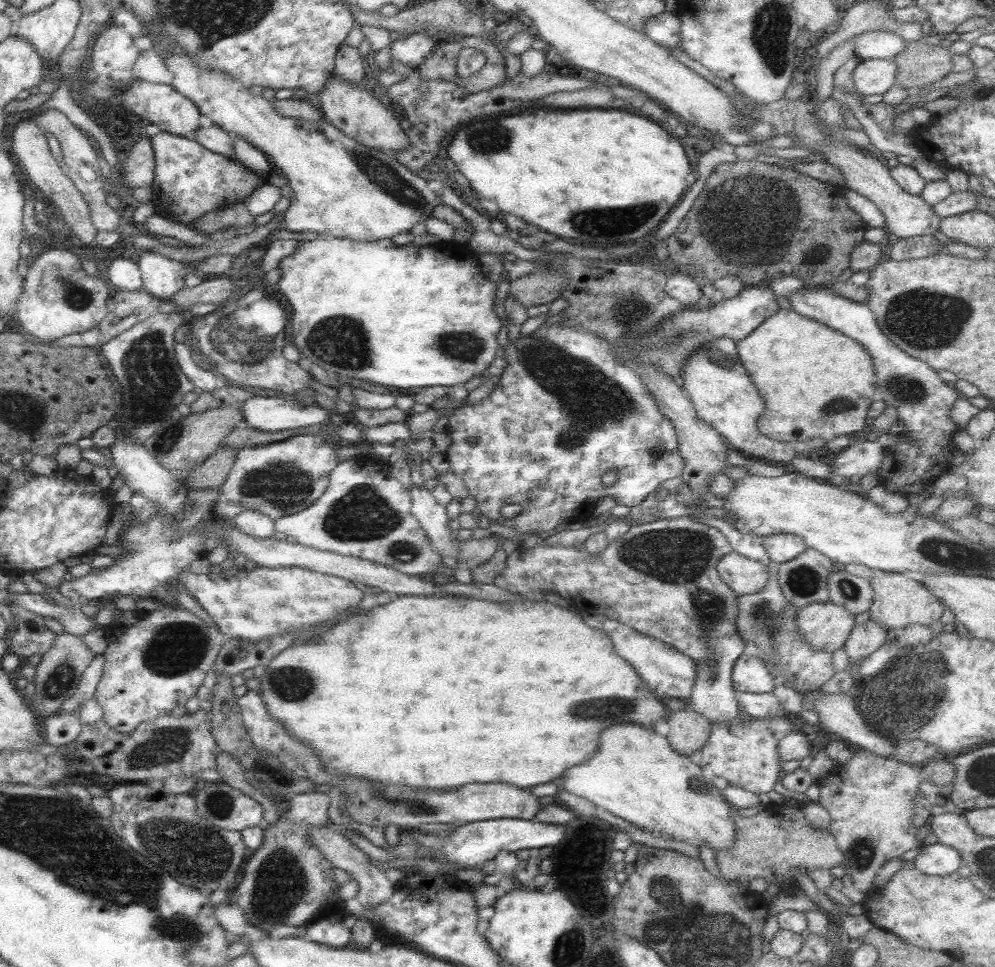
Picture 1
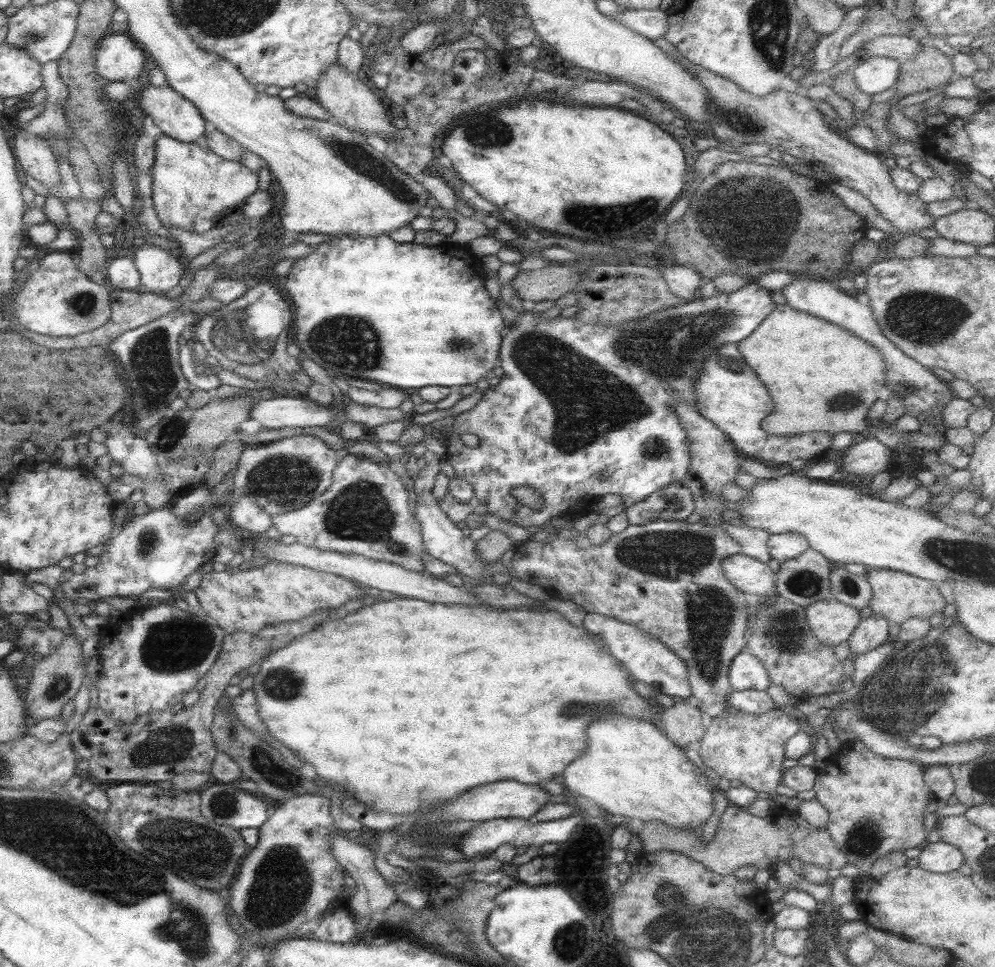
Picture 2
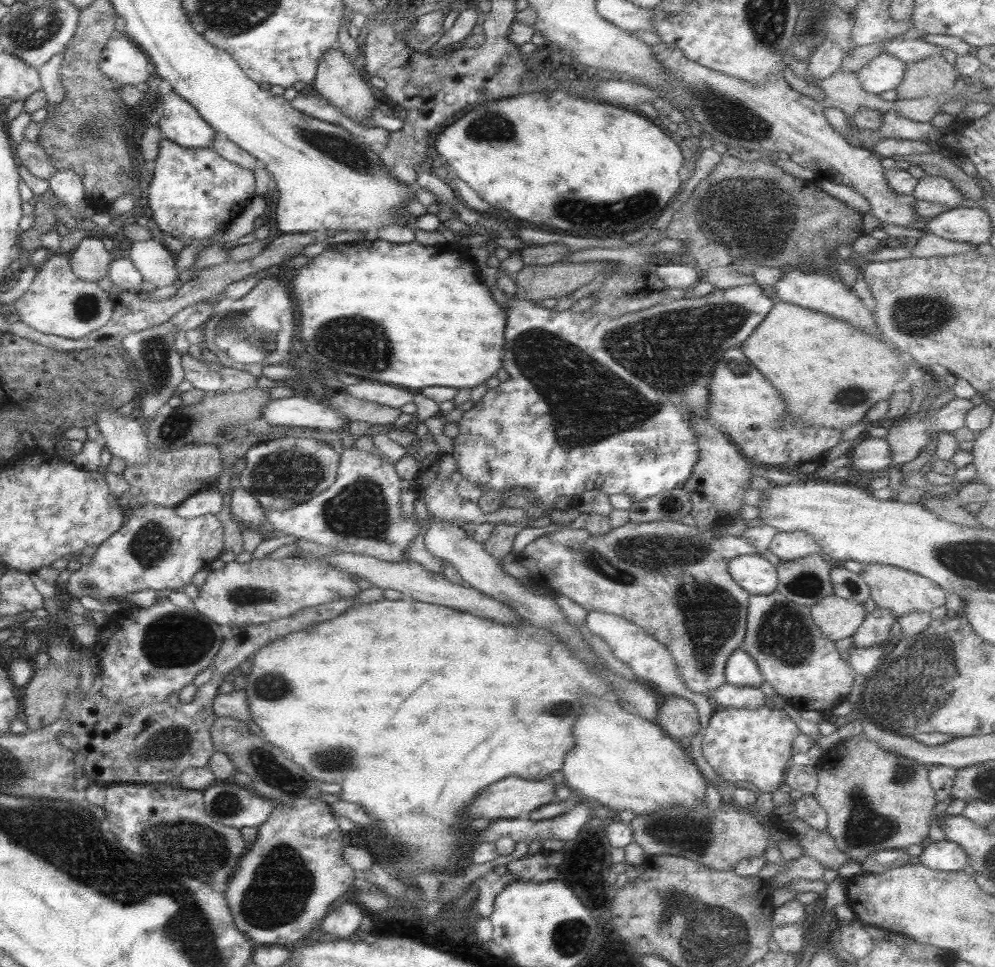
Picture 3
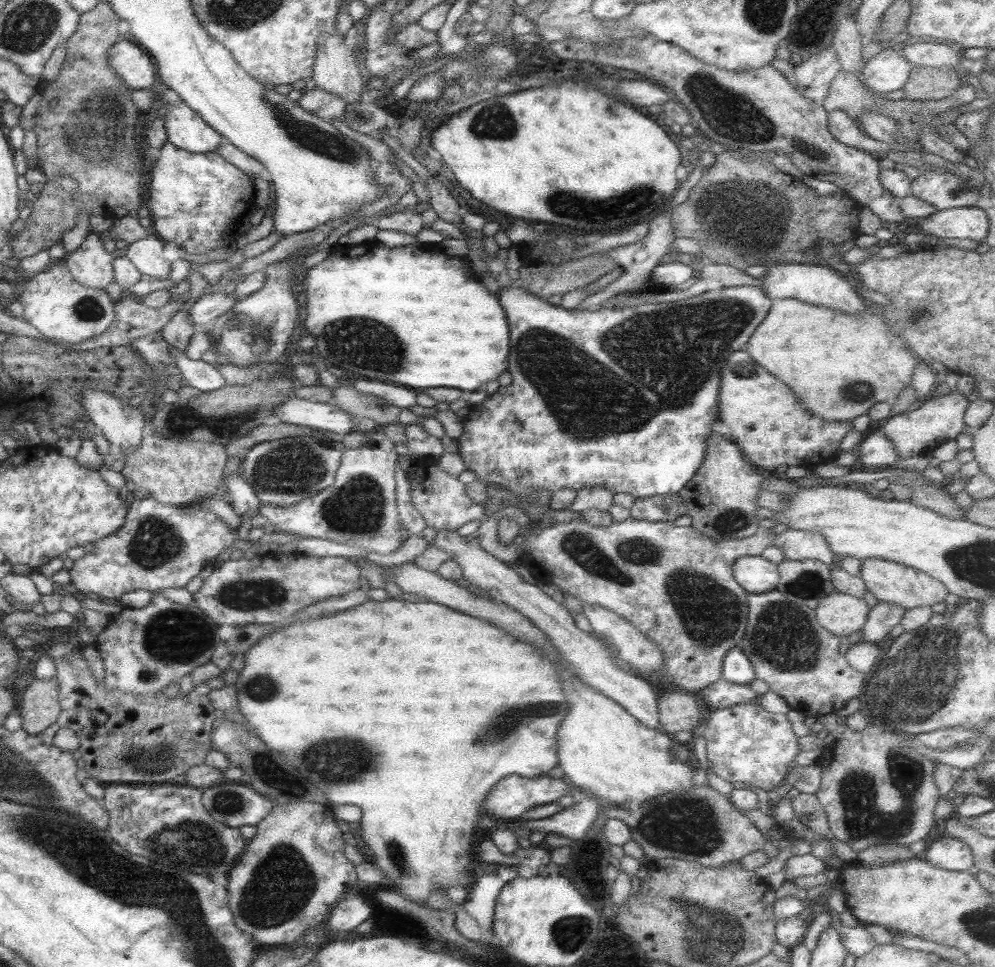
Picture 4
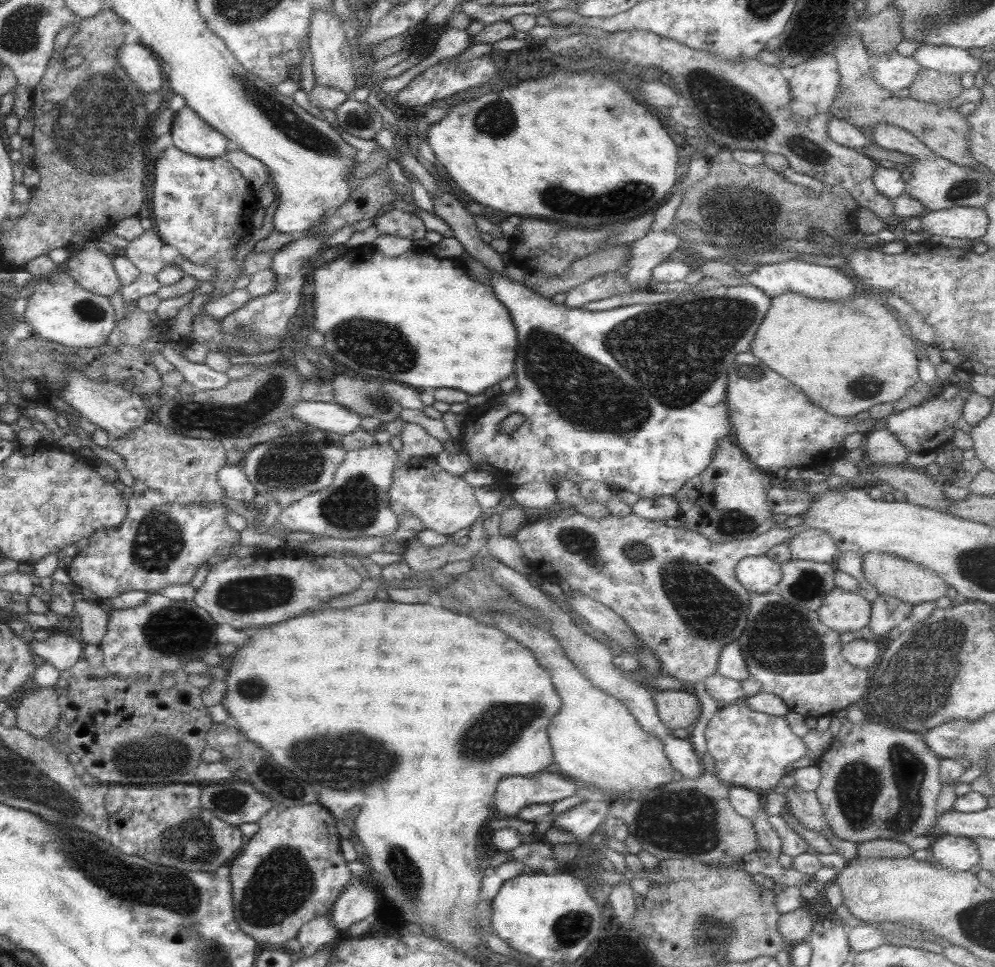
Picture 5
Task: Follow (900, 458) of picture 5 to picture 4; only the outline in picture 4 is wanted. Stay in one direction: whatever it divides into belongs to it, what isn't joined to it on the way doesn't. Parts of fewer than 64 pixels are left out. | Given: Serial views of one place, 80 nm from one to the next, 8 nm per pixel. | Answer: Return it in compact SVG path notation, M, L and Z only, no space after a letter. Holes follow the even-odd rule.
M880 431L867 436L855 447L857 462L863 468L879 468L879 466L898 465L892 442Z

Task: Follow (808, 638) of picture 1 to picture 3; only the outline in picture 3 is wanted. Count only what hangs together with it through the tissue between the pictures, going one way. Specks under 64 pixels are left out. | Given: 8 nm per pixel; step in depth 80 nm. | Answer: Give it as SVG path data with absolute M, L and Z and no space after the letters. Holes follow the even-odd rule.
M827 596L808 607L811 621L827 640L841 640L852 636L866 616L861 603Z

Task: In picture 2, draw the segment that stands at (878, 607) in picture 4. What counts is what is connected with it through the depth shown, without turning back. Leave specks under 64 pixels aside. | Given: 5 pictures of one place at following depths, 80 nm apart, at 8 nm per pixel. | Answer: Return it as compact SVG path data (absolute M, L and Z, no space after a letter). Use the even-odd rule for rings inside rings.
M881 617L861 619L855 626L855 630L847 641L851 654L861 654L867 650L873 650L876 646L885 643L888 634L888 623Z

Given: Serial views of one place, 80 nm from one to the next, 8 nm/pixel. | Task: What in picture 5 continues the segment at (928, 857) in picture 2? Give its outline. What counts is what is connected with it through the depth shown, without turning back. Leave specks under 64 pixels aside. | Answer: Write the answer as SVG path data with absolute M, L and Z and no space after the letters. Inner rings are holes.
M945 835L931 844L930 858L942 869L968 871L978 864L977 849L967 837Z

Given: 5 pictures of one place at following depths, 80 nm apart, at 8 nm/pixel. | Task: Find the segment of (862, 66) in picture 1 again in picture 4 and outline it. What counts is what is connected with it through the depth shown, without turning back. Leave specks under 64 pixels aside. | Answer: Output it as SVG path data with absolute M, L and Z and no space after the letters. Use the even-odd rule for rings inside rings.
M887 47L864 62L861 79L867 91L875 95L885 95L904 88L909 72L911 66L898 53L896 47Z

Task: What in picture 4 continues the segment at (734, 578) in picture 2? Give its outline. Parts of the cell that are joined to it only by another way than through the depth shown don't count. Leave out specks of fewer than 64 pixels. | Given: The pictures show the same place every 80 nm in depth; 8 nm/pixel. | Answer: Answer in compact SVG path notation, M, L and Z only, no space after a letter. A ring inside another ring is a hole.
M743 556L732 562L731 572L735 583L747 594L762 594L774 591L778 571L761 556Z

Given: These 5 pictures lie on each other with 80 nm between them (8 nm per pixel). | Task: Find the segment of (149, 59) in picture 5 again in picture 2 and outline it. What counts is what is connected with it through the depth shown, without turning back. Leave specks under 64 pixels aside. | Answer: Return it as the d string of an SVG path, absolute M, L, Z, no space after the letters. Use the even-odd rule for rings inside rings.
M113 33L105 35L98 43L94 50L95 75L109 82L122 82L130 80L136 83L141 78L141 72L145 70L147 56L134 40L126 33Z

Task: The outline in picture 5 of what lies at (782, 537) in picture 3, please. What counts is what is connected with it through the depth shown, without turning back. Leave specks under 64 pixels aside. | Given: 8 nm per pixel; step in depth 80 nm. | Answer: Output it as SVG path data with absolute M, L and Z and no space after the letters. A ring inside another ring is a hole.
M803 529L794 534L787 543L790 560L803 560L831 565L837 549L833 540L822 530Z

